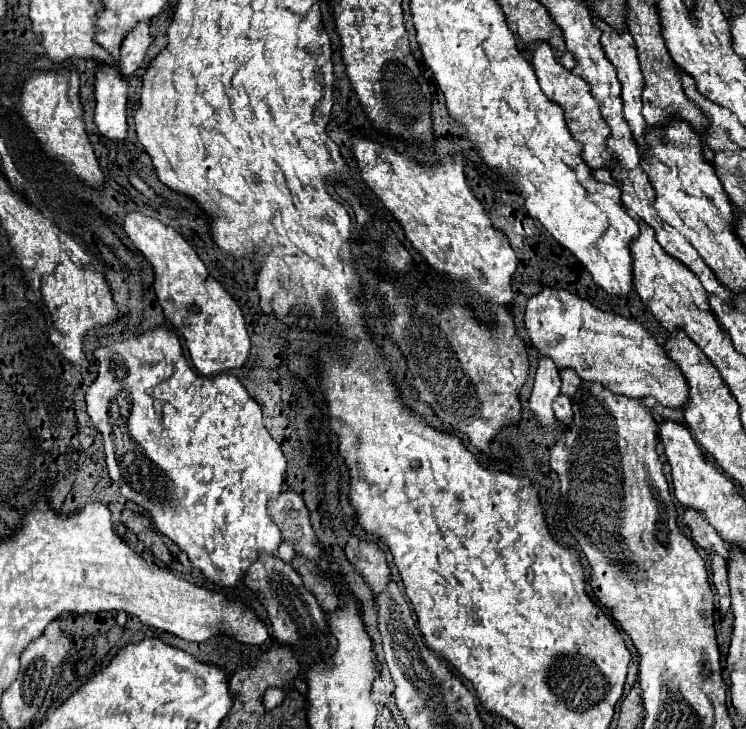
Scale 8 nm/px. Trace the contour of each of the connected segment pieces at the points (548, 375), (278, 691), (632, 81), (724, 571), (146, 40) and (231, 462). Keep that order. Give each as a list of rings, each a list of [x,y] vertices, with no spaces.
[[[540,356],[534,390],[530,398],[530,408],[534,410],[542,428],[556,428],[556,416],[552,410],[552,400],[560,394],[560,376],[552,358]]]
[[[268,688],[264,694],[264,708],[276,708],[284,700],[284,690],[282,688]]]
[[[594,16],[594,24],[598,24],[602,28],[602,48],[606,52],[606,58],[614,64],[616,72],[618,72],[618,80],[622,84],[622,104],[624,104],[624,118],[634,134],[634,140],[640,144],[640,150],[644,150],[644,130],[646,130],[646,120],[642,116],[642,88],[644,88],[644,76],[640,72],[640,64],[638,64],[638,56],[636,56],[636,46],[634,40],[628,32],[616,32],[612,26],[608,26],[606,22],[602,22],[598,16]]]
[[[710,554],[712,560],[712,580],[720,598],[720,610],[728,612],[730,608],[730,588],[728,588],[728,568],[726,568],[726,560],[722,556]]]
[[[140,22],[120,46],[120,62],[118,62],[120,70],[122,72],[136,72],[140,68],[150,44],[152,44],[150,24]]]
[[[158,326],[150,332],[144,332],[140,336],[134,336],[130,340],[98,346],[94,350],[94,356],[98,360],[98,378],[86,390],[84,398],[86,398],[86,412],[88,412],[90,420],[94,422],[94,426],[102,432],[102,438],[104,438],[106,464],[108,464],[110,478],[114,482],[118,482],[122,496],[136,502],[144,510],[148,510],[156,530],[160,534],[168,536],[172,542],[176,542],[180,546],[180,550],[184,550],[188,554],[194,568],[200,568],[208,580],[212,580],[224,588],[234,588],[238,582],[242,582],[244,572],[258,558],[258,552],[264,550],[268,554],[274,554],[278,550],[280,540],[282,540],[280,530],[276,528],[274,520],[268,514],[268,500],[276,498],[282,490],[282,482],[284,482],[284,474],[286,474],[286,458],[284,458],[280,446],[272,440],[272,436],[264,428],[262,410],[260,410],[258,402],[246,392],[246,388],[240,384],[240,380],[234,374],[222,372],[220,376],[200,376],[200,372],[196,372],[186,362],[178,334],[172,330],[166,330],[162,326]]]

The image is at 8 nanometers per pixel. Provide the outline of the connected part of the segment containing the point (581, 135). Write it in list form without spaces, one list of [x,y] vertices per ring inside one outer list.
[[[542,42],[536,44],[532,62],[534,62],[534,72],[538,76],[542,92],[554,104],[564,108],[564,118],[566,118],[568,132],[572,134],[574,140],[584,144],[584,152],[582,152],[584,162],[590,168],[608,168],[608,170],[614,170],[616,160],[614,160],[614,154],[606,146],[606,138],[610,136],[608,124],[604,124],[604,120],[602,120],[602,116],[598,112],[598,104],[592,100],[592,94],[588,92],[588,84],[584,84],[584,80],[580,76],[572,74],[568,68],[564,68],[560,62],[556,62],[556,58],[552,54],[552,48],[548,44],[542,44]]]

